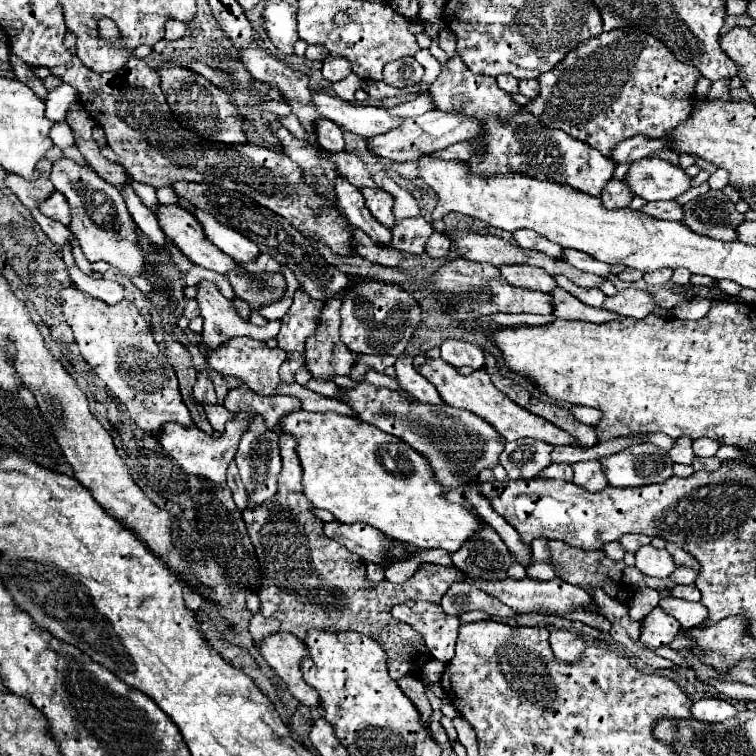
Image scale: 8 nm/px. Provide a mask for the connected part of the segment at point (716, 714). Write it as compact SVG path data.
M702 698L696 700L690 708L692 718L700 720L700 722L708 722L708 724L716 724L716 722L724 722L730 720L738 714L736 706L728 700L722 698Z

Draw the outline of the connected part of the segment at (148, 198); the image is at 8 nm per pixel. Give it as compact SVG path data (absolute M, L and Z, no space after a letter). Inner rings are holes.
M132 182L132 188L138 194L138 198L142 200L142 204L156 216L156 210L160 210L160 206L162 206L156 198L156 188L144 186L144 184L138 184L138 182Z

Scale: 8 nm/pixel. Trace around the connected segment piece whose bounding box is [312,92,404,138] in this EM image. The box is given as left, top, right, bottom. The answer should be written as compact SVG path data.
M314 94L314 104L318 106L320 116L336 122L348 132L354 132L362 138L370 138L376 134L386 134L388 130L400 126L404 118L396 118L384 106L362 106L350 104L346 100L334 98L330 94Z

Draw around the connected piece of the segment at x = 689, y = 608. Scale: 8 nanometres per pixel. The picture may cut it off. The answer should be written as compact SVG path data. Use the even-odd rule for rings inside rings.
M662 598L658 604L666 614L680 620L682 626L698 626L708 618L706 608L700 602L686 602L680 598Z

